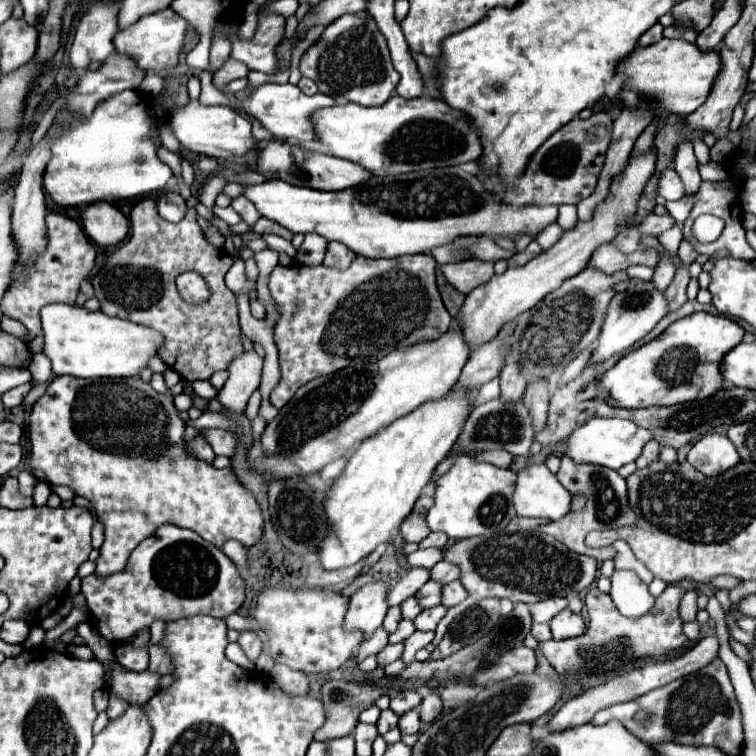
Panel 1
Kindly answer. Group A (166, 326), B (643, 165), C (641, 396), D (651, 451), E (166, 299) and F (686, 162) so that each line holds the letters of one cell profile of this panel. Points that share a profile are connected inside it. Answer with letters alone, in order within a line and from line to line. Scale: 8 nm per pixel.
A E
B
C
D
F

